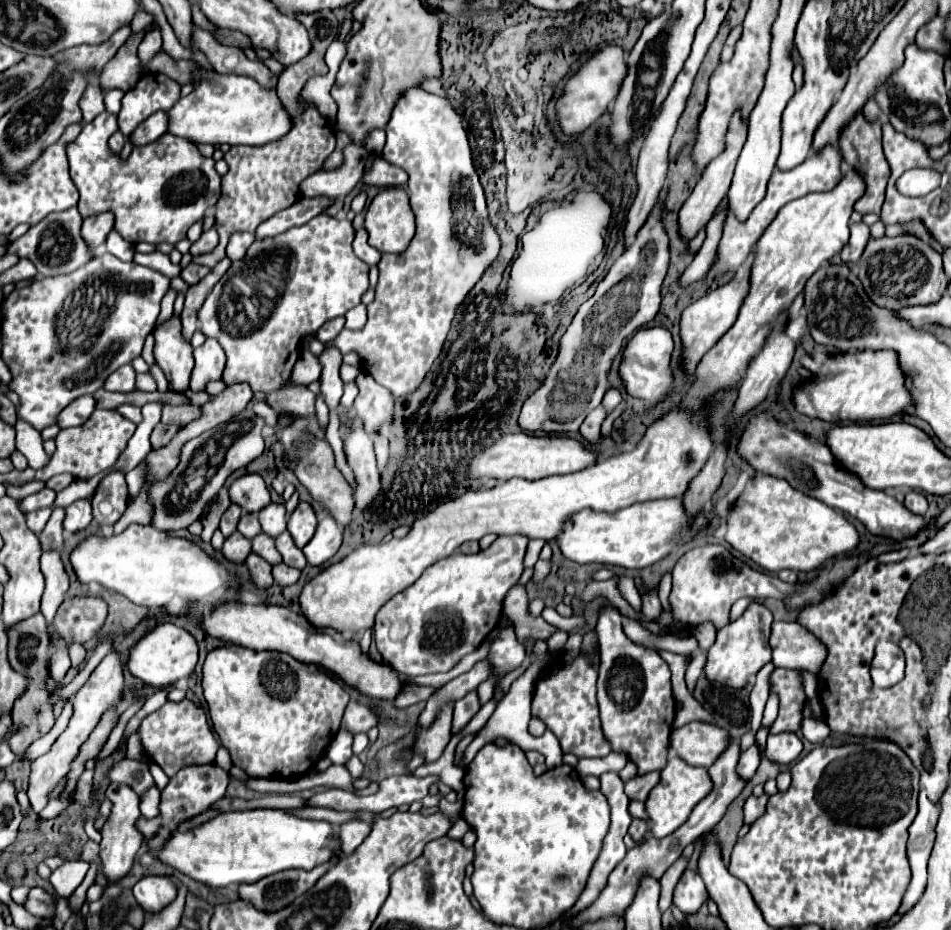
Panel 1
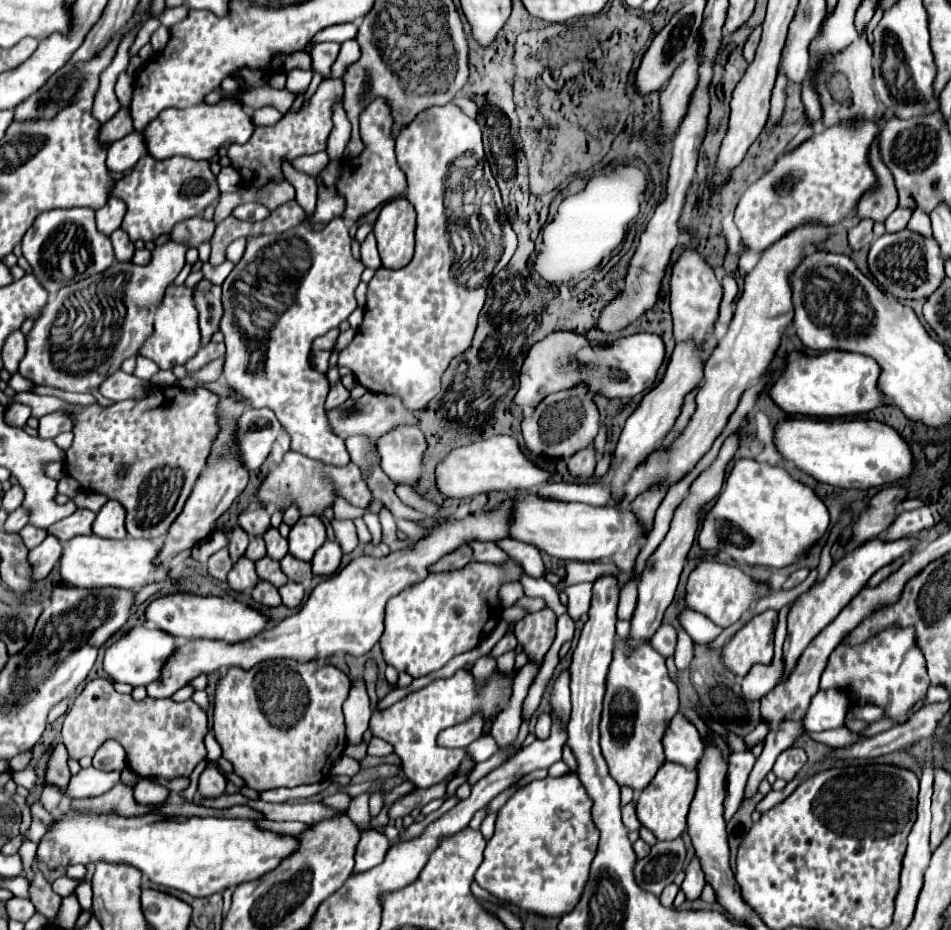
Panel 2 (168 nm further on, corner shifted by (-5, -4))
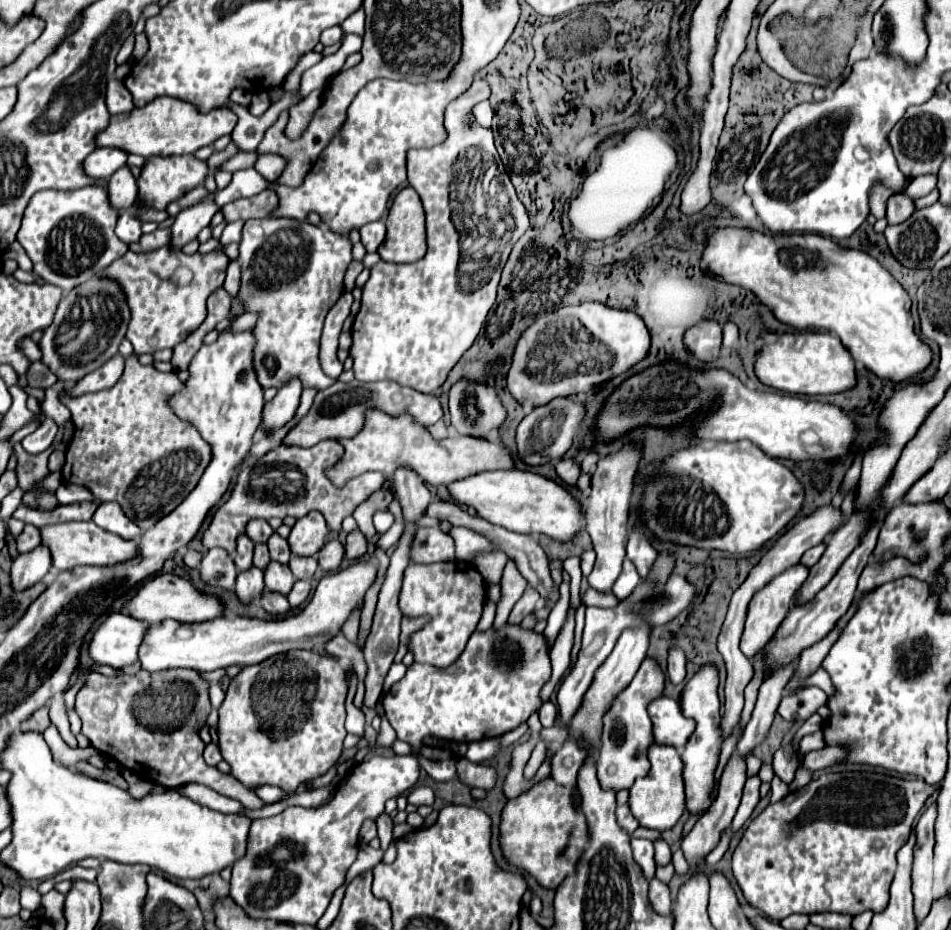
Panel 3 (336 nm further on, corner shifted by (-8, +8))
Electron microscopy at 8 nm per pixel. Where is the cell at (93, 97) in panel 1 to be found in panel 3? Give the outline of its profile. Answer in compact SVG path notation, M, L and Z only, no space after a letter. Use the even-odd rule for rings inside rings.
M121 80L107 82L107 108L111 114L121 114L125 110L133 110L133 98Z

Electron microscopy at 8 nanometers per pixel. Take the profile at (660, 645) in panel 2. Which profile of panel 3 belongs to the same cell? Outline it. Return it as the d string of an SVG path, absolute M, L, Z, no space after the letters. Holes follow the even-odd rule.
M679 648L669 650L669 680L671 684L681 684L685 680L685 656Z

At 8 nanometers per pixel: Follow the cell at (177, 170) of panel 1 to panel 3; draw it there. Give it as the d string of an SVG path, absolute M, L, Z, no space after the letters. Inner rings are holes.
M185 154L185 158L155 158L153 162L147 162L141 170L141 176L137 180L139 198L143 200L145 206L165 210L169 202L181 198L181 194L203 184L205 176L207 176L207 164L203 160L197 160L193 154Z

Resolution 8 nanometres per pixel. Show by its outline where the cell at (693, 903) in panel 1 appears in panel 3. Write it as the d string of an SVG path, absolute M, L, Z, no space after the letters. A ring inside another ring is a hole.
M733 754L731 760L727 762L725 770L723 770L723 776L721 776L721 784L719 784L719 796L717 800L709 806L709 810L697 820L697 824L693 826L693 830L683 838L683 854L689 862L689 866L697 866L699 860L703 860L719 842L719 836L725 828L729 828L729 822L733 820L735 812L737 812L737 806L739 806L739 800L741 800L741 790L743 790L743 784L745 784L747 776L745 776L745 762L739 754Z

